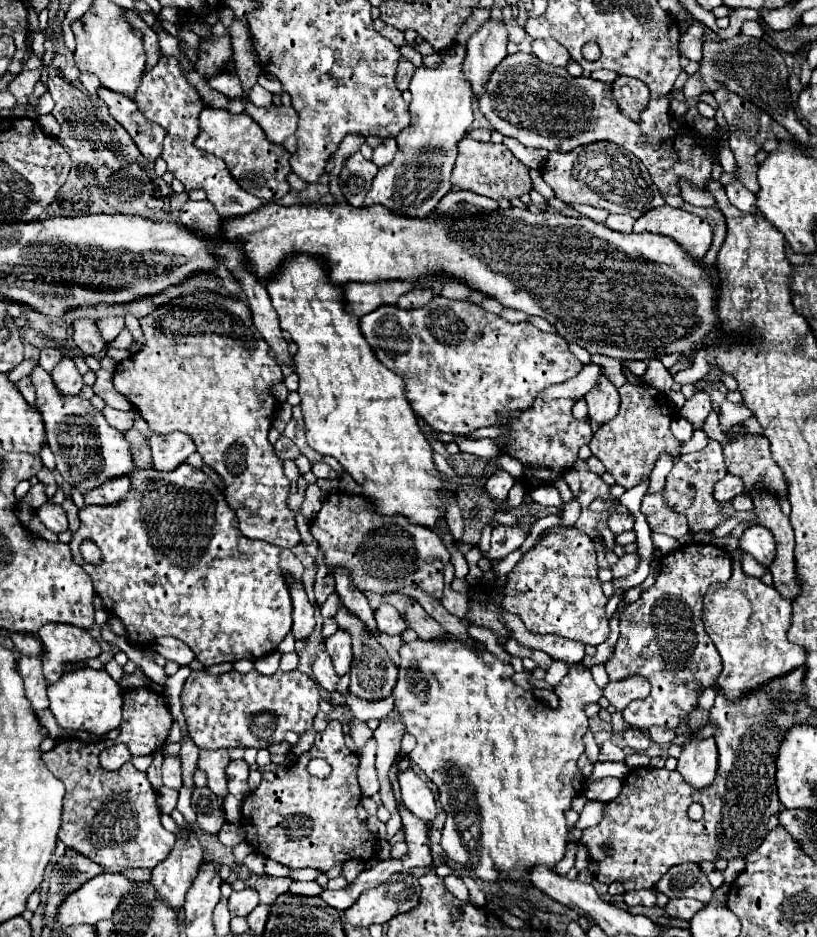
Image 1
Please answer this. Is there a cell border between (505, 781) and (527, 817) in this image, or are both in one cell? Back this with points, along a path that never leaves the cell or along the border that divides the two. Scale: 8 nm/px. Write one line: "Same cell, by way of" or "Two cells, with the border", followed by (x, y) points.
Same cell, by way of (508, 792), (519, 813)

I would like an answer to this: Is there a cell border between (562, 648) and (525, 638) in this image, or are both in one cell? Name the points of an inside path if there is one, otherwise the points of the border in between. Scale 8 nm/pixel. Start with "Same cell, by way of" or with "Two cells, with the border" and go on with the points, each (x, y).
Same cell, by way of (559, 650)

